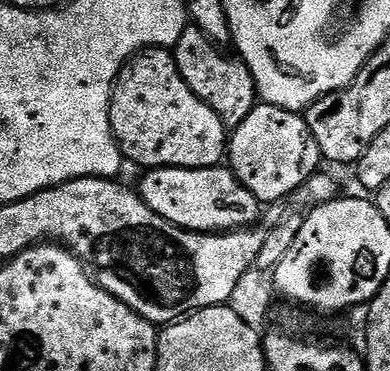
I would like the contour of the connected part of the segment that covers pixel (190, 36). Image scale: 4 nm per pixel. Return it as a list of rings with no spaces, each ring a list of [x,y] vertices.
[[[187,26],[184,34],[180,34],[180,42],[176,42],[172,51],[176,66],[184,82],[188,82],[192,94],[196,94],[196,98],[203,100],[208,106],[212,106],[212,110],[216,110],[227,129],[238,128],[240,122],[244,122],[244,118],[252,114],[260,97],[258,87],[254,84],[254,76],[241,58],[225,56],[221,47],[211,44],[210,39],[193,26]]]

